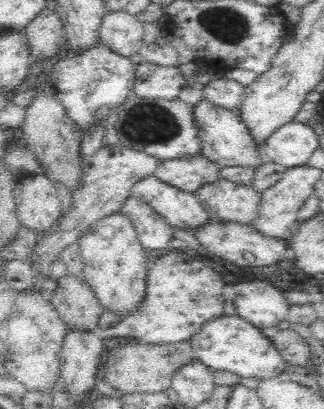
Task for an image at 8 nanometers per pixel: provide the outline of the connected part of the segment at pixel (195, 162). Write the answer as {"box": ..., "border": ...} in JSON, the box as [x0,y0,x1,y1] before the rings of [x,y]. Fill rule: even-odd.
{"box":[153,155,220,193],"border":[[[193,155],[183,159],[165,160],[153,175],[167,184],[187,192],[195,193],[208,183],[220,178],[219,165],[205,156]]]}

